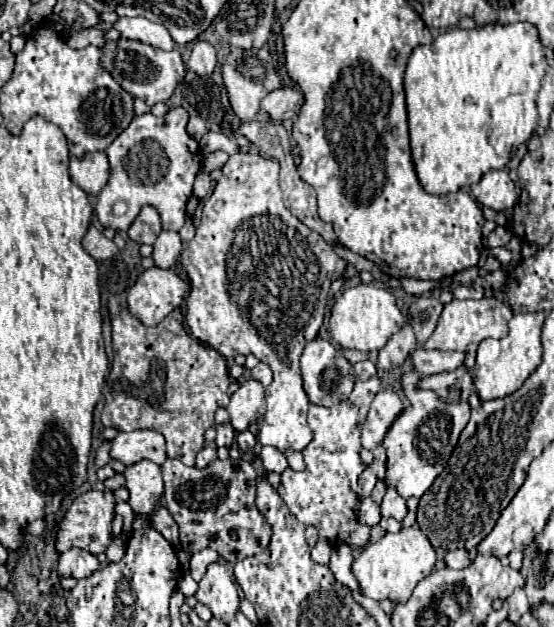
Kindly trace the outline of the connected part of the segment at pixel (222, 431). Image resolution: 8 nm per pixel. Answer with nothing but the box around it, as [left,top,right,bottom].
[216,423,234,447]

